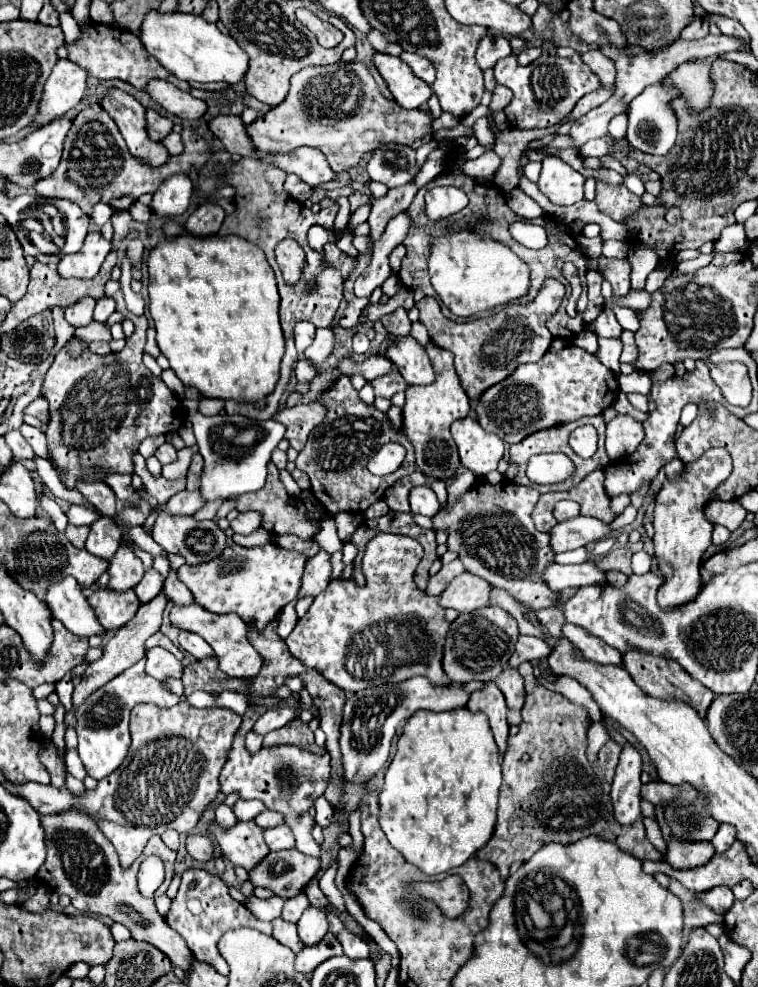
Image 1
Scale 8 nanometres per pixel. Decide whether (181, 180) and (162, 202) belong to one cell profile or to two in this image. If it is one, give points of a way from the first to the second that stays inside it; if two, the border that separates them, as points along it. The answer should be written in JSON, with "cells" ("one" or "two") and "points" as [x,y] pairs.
{"cells":"one","points":[[167,193]]}

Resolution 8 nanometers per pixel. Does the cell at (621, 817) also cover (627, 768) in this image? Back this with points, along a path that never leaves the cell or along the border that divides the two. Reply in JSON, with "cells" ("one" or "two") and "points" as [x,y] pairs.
{"cells":"one","points":[[634,810],[634,784]]}

